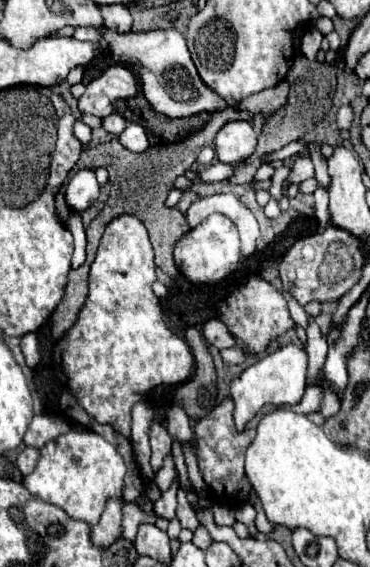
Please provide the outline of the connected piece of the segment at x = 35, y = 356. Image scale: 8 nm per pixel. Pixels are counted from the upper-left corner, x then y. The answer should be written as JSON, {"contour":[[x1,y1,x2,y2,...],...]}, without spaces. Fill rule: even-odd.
{"contour":[[25,334,21,338,21,350,25,354,27,366,35,368,39,364,39,342,37,342,37,336,35,334]]}

